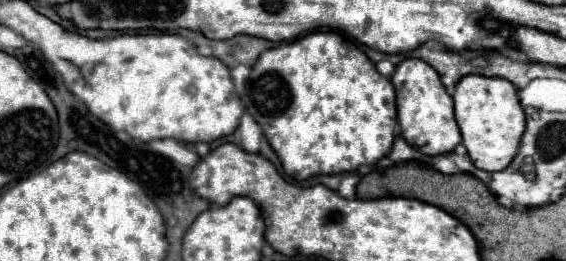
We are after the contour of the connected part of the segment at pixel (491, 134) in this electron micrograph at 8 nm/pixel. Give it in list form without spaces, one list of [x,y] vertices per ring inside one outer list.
[[[469,74],[457,82],[453,102],[455,120],[471,162],[485,172],[505,170],[517,154],[519,140],[525,130],[525,114],[517,98],[517,88],[509,80]]]

